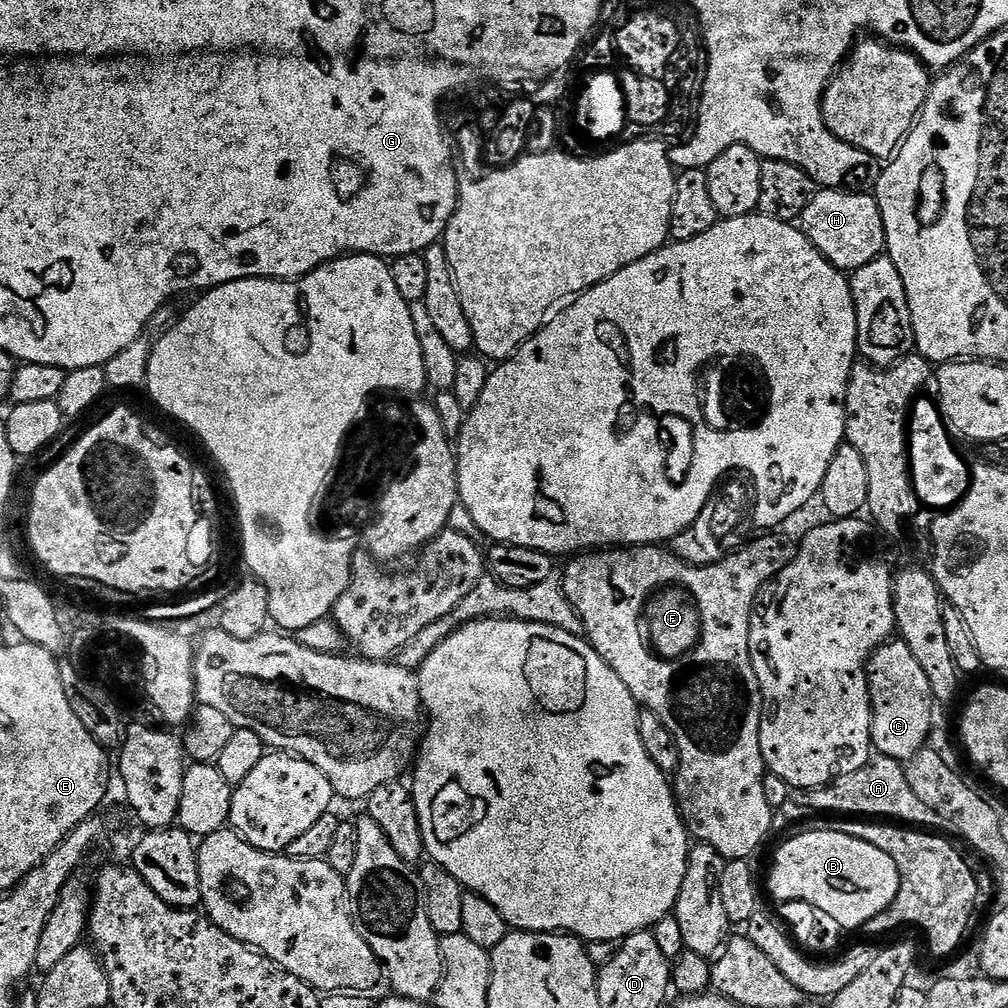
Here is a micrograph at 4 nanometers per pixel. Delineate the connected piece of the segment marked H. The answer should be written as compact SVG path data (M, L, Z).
M824 188L806 206L800 216L799 227L810 242L842 273L856 272L866 262L874 262L886 248L886 230L882 210L875 195L864 192L844 192L840 188Z

